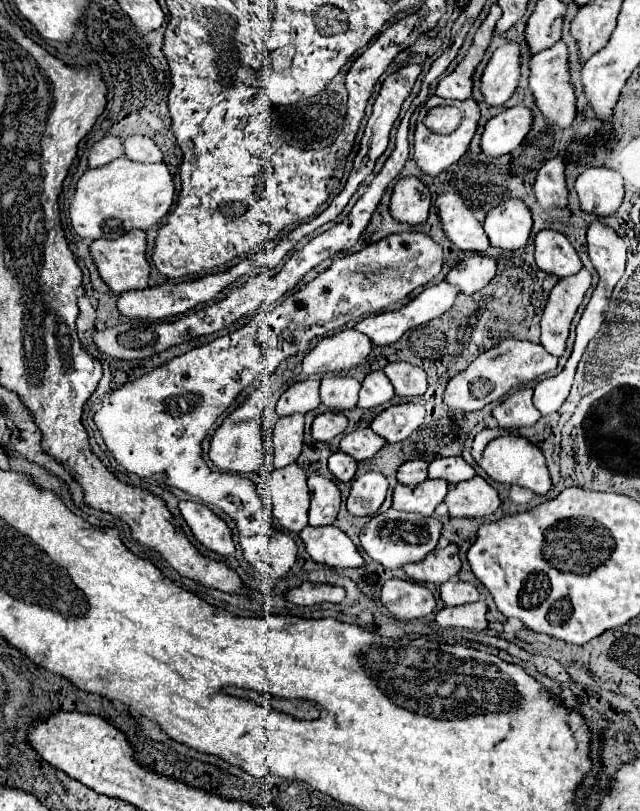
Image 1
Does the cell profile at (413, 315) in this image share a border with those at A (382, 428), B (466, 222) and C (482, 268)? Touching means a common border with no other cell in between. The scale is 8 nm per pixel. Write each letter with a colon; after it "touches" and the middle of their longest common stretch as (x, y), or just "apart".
A: apart
B: apart
C: touches (453, 284)

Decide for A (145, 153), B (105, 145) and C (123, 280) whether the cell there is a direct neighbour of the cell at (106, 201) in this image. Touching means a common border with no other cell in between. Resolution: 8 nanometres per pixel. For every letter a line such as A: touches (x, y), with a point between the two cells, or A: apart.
A: touches (141, 162)
B: touches (107, 163)
C: touches (117, 237)

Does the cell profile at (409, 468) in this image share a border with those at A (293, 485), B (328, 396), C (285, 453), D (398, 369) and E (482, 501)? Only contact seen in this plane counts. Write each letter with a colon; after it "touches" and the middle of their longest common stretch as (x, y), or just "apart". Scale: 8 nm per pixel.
A: apart
B: apart
C: apart
D: apart
E: apart

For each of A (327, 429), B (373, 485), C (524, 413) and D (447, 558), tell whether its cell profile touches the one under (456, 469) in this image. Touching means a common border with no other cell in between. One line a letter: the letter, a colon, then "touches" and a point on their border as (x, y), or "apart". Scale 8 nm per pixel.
A: apart
B: apart
C: apart
D: apart

